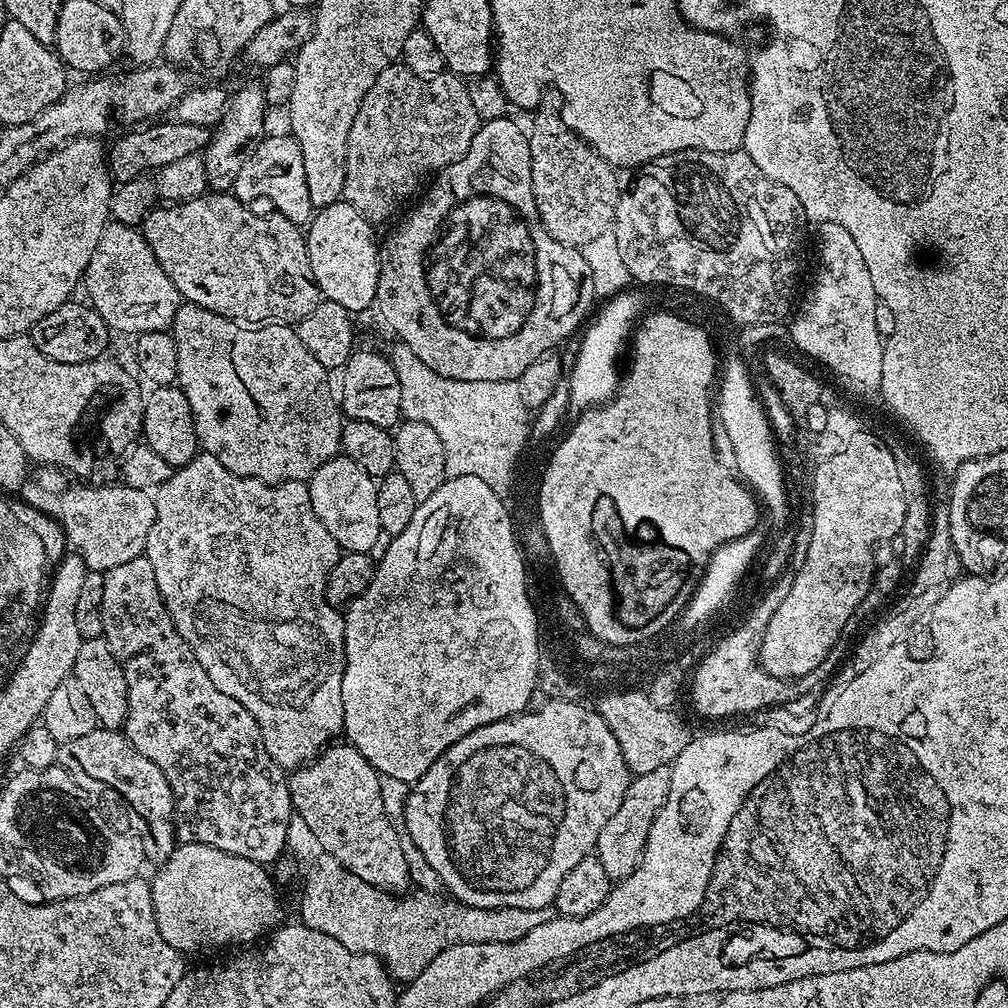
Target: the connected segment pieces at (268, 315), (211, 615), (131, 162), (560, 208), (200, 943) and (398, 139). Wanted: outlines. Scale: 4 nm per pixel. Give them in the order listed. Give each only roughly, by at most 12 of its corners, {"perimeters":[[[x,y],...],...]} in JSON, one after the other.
{"perimeters":[[[231,194],[157,206],[187,303],[295,326],[322,299],[301,225]],[[201,451],[144,555],[285,770],[344,730],[342,554]],[[152,122],[106,152],[117,185],[203,153],[207,127]],[[559,115],[528,132],[544,229],[580,248],[609,231],[622,184]],[[180,844],[150,880],[182,954],[281,923],[263,864]],[[374,78],[343,199],[374,226],[470,150],[467,83]]]}

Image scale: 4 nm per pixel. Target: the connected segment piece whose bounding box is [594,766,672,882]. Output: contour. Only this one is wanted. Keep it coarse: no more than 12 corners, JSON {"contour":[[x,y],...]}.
{"contour":[[669,766],[635,777],[594,855],[613,882],[640,864]]}

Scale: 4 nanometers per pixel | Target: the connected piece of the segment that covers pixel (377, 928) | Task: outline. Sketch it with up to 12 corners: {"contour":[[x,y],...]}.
{"contour":[[292,815],[299,923],[412,980],[455,944],[514,942],[551,907],[384,892]]}

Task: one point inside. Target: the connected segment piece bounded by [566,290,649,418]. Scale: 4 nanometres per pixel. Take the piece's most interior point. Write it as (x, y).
(596, 374)

